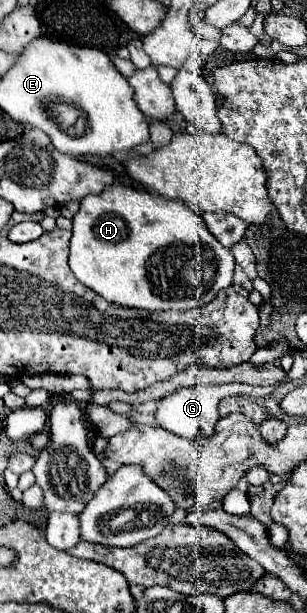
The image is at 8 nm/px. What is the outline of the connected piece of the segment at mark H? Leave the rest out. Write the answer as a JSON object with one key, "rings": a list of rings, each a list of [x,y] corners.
{"rings":[[[111,184],[101,194],[81,200],[81,208],[73,218],[69,266],[79,282],[109,302],[147,312],[183,312],[207,306],[233,282],[235,258],[231,250],[223,248],[223,244],[219,244],[219,240],[215,240],[215,236],[207,230],[205,220],[195,210],[187,208],[187,204],[181,200],[171,200],[123,184]]]}

